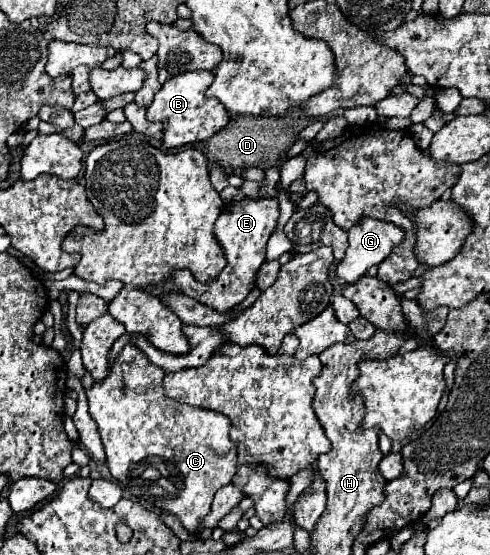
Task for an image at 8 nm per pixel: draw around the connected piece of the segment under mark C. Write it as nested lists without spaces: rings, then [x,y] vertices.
[[[133,343],[125,345],[125,349],[111,365],[111,373],[91,391],[87,391],[89,413],[97,423],[101,443],[107,453],[107,467],[119,481],[119,485],[127,489],[135,499],[139,499],[147,509],[163,509],[177,515],[183,527],[193,533],[211,511],[215,493],[231,483],[237,471],[237,447],[229,439],[231,421],[225,415],[165,397],[163,373],[165,371],[161,367],[149,363],[139,347],[135,347]]]

